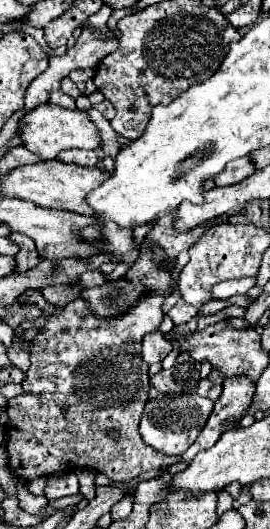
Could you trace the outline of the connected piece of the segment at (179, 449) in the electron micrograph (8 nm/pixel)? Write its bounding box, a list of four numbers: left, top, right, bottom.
[139,393,213,455]

